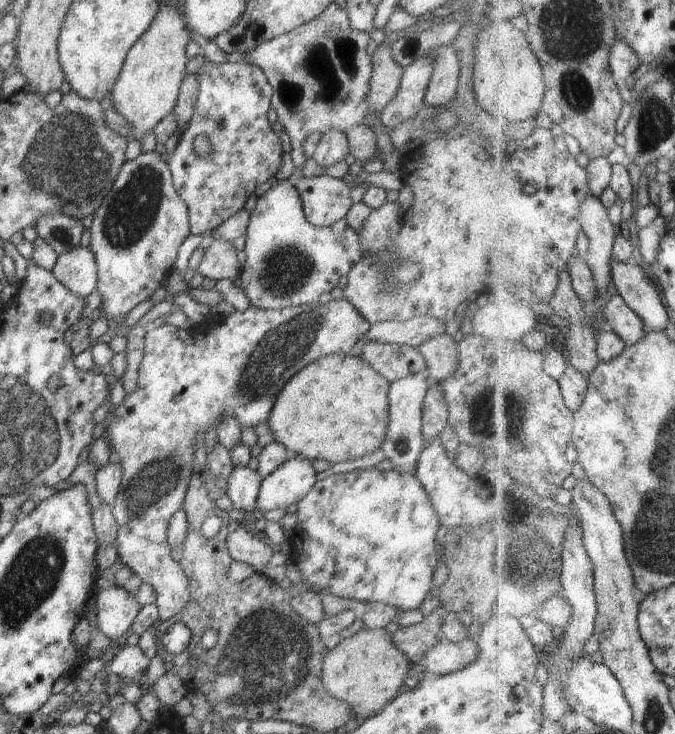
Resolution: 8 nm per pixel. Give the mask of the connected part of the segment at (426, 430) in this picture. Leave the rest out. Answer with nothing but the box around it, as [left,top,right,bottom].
[421,383,448,443]

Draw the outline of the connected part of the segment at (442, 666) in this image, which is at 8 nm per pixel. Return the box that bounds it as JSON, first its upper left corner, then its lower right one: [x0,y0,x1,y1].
[419,636,477,675]

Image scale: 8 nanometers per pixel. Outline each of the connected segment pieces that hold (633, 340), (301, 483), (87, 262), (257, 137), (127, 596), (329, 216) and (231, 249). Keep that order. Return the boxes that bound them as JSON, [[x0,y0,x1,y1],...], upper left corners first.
[[605,294,645,347],[257,456,316,515],[51,248,97,299],[166,60,283,236],[95,587,141,641],[289,175,353,226],[197,239,241,280]]

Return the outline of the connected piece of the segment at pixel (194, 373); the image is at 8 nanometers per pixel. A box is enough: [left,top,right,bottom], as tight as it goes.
[105,300,371,621]

